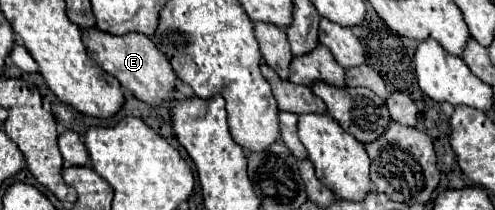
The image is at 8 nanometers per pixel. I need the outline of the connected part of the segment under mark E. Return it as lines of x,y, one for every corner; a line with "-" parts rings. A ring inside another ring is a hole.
96,27
90,31
84,31
84,43
88,49
88,55
110,75
114,75
126,91
130,91
136,99
148,103
148,105
160,105
164,101
170,101
170,91
176,89
176,73
172,71
168,59
164,59
164,53
158,51
154,41
146,35
138,33
126,33
120,37
108,35
98,31

